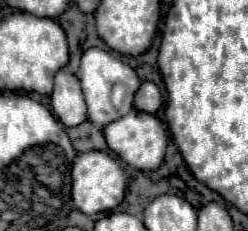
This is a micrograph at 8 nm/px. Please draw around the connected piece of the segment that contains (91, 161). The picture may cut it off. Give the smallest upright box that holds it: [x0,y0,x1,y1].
[71,151,127,215]

